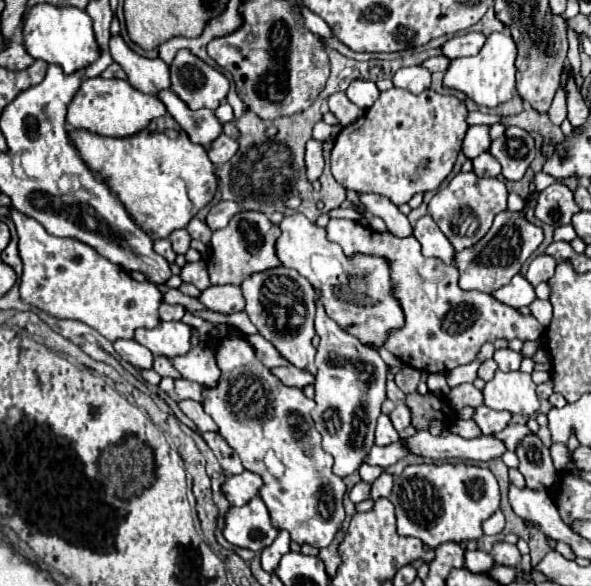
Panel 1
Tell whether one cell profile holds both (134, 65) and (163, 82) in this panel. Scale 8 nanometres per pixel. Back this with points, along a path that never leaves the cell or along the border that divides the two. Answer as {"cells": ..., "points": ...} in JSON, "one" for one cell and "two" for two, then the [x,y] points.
{"cells":"one","points":[[140,74],[160,79]]}

